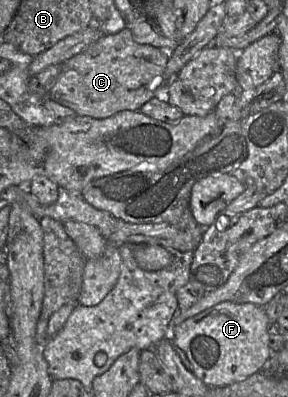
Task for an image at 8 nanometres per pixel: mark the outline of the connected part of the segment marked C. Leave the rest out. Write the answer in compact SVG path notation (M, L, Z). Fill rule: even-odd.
M128 28L104 35L61 65L49 98L72 109L78 116L104 119L125 110L140 110L166 84L169 52L139 44Z

